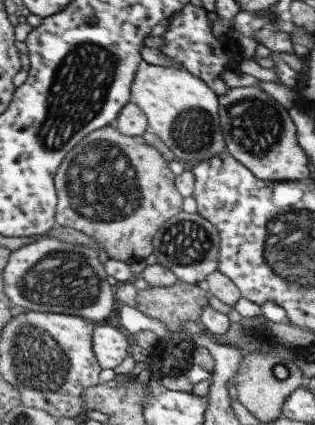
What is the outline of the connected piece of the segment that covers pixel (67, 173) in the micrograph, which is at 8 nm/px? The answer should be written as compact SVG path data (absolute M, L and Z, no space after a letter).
M113 124L90 133L68 153L56 174L59 204L55 220L62 227L71 227L96 238L106 257L128 262L153 255L154 236L166 221L183 211L185 200L176 189L176 173L172 173L168 162L144 136L124 135Z

